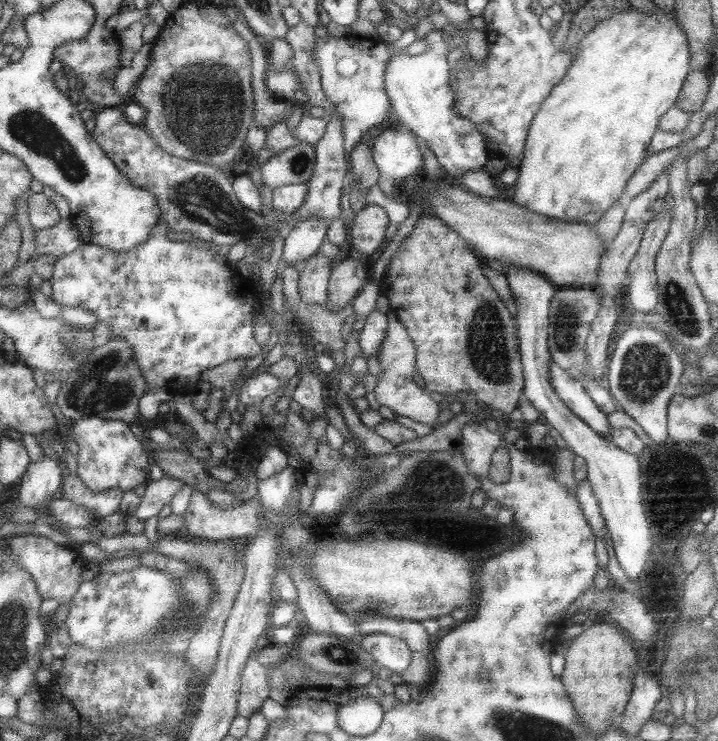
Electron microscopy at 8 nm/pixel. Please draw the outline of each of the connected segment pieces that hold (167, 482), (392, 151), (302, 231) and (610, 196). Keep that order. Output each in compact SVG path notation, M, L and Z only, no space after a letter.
M166 475L159 481L149 481L141 504L135 509L135 517L145 522L148 518L158 516L165 506L171 505L171 501L179 495L183 487L185 483L181 480L175 480Z
M394 126L377 135L371 154L380 174L387 174L400 182L409 174L420 173L423 156L418 141L410 131L396 129Z
M311 217L299 221L293 226L286 238L282 259L285 266L296 266L299 261L315 256L328 236L330 223L325 219Z
M659 6L653 8L653 14L639 14L632 7L627 10L621 10L613 14L611 18L597 22L593 30L589 31L577 46L575 56L572 56L571 66L567 67L563 78L556 82L556 85L549 91L549 94L539 105L539 110L533 116L527 134L524 140L522 160L517 166L519 175L513 183L515 189L510 201L525 210L552 218L561 222L577 223L590 225L593 224L615 201L620 200L621 193L624 190L627 179L635 172L639 163L646 157L645 147L651 138L651 135L657 130L663 114L674 105L678 92L682 87L687 74L694 69L691 62L689 50L687 50L687 40L683 36L681 28L675 24L675 16L672 12L663 12Z

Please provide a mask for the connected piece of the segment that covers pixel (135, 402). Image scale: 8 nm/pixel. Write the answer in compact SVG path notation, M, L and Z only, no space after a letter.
M115 338L90 354L90 361L84 362L61 384L56 402L61 412L74 422L88 417L122 420L133 424L140 414L141 397L148 386L132 355L126 340Z

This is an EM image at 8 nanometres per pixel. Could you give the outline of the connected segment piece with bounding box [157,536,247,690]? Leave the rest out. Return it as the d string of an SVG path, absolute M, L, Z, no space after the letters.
M162 536L157 545L162 560L171 558L187 562L189 566L201 567L208 572L215 595L211 599L207 616L202 621L199 630L190 638L190 645L186 650L186 659L196 668L198 675L202 678L200 690L205 686L205 680L214 672L214 664L218 659L224 626L234 609L235 600L238 598L244 578L246 577L246 544L241 544L237 540L225 541L202 541L194 539L194 542L187 539L173 539L170 536Z

